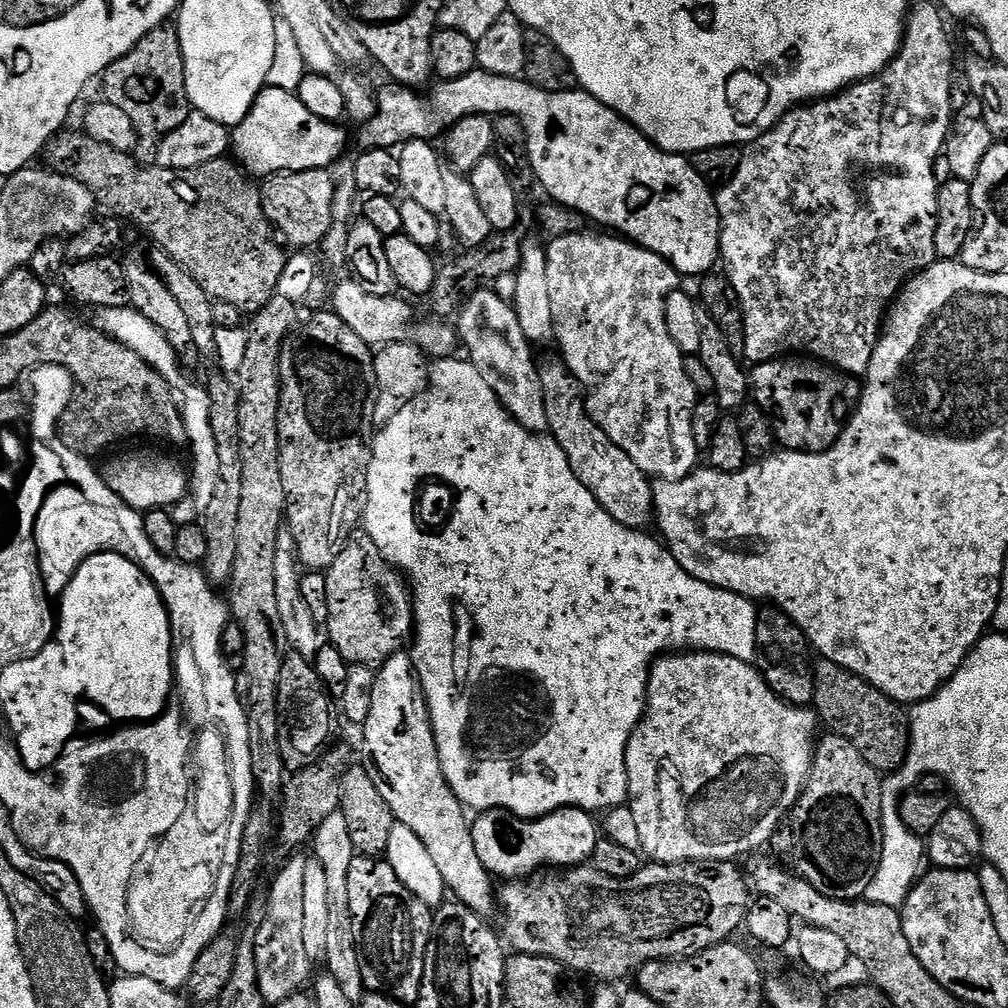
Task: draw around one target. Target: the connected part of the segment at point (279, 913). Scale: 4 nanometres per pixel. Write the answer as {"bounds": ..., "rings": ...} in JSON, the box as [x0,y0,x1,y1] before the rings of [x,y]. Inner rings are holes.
{"bounds":[255,856,314,1006],"rings":[[[296,856],[284,864],[284,869],[276,876],[272,884],[269,896],[266,896],[266,919],[255,929],[256,941],[256,969],[258,970],[258,982],[264,995],[264,1003],[275,1006],[286,998],[297,995],[300,988],[313,975],[314,963],[307,957],[305,939],[302,933],[305,931],[305,873],[308,860],[305,857]]]}

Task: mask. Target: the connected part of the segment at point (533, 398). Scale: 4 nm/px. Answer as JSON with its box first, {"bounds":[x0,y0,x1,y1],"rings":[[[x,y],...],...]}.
{"bounds":[454,286,547,433],"rings":[[[481,286],[459,305],[454,327],[459,343],[468,347],[467,359],[471,360],[478,374],[490,382],[501,406],[523,428],[531,432],[547,433],[546,398],[542,398],[540,364],[532,353],[535,352],[534,345],[528,341],[526,334],[522,334],[522,326],[518,326],[515,307],[499,291]]]}

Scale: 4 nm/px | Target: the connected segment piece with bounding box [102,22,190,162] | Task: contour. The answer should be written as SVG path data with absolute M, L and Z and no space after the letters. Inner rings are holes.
M172 22L159 24L146 38L142 38L122 58L118 58L102 74L103 99L118 106L134 122L138 143L134 155L141 162L153 159L156 146L182 122L190 111L186 90L186 70L177 25Z

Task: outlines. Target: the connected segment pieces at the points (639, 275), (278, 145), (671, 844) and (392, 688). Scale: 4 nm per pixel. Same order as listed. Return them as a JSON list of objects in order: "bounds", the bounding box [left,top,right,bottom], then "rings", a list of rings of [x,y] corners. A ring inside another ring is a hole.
[{"bounds":[546,230,698,480],"rings":[[[581,230],[571,232],[565,236],[553,236],[547,241],[548,261],[546,262],[546,274],[550,277],[550,310],[554,310],[554,326],[556,327],[555,343],[560,343],[562,359],[567,364],[570,371],[580,379],[580,385],[584,387],[586,393],[586,403],[588,412],[606,430],[606,434],[630,458],[634,458],[634,466],[638,466],[649,476],[656,480],[681,480],[696,471],[698,467],[698,451],[694,442],[694,429],[691,425],[692,411],[695,410],[698,394],[686,378],[686,366],[684,365],[685,353],[670,338],[670,330],[666,326],[666,302],[670,294],[681,287],[682,277],[676,271],[672,261],[665,260],[663,256],[654,254],[648,248],[642,248],[638,244],[629,242],[616,234],[604,234],[608,236],[599,236],[596,232],[587,232]]]},{"bounds":[230,86,345,178],"rings":[[[268,86],[256,95],[246,118],[231,129],[230,152],[240,167],[256,178],[315,168],[331,169],[345,155],[344,132],[340,126],[310,114],[295,91]]]},{"bounds":[626,650,818,864],"rings":[[[677,650],[659,657],[648,674],[648,704],[644,707],[644,717],[632,731],[632,737],[626,746],[628,800],[642,838],[640,847],[643,855],[657,864],[686,864],[690,860],[735,861],[740,858],[736,856],[744,856],[755,848],[764,848],[775,828],[795,809],[800,791],[808,781],[814,745],[818,739],[816,724],[818,728],[818,717],[811,707],[786,703],[781,696],[774,694],[774,690],[770,690],[759,667],[753,666],[749,661],[721,652],[703,650]]]},{"bounds":[362,651,494,917],"rings":[[[407,651],[395,652],[384,664],[379,665],[374,682],[374,698],[370,698],[370,718],[362,726],[364,744],[368,747],[366,767],[372,773],[374,782],[378,786],[378,794],[386,798],[393,816],[399,823],[410,826],[418,838],[426,846],[434,866],[442,873],[442,880],[447,891],[452,892],[457,901],[465,904],[482,917],[489,915],[492,904],[494,908],[494,877],[486,870],[482,858],[478,858],[478,850],[474,850],[472,825],[469,813],[460,799],[452,792],[452,787],[446,782],[444,771],[440,769],[436,735],[432,729],[432,719],[428,713],[428,703],[424,697],[424,687],[416,673],[416,667],[411,655]]]}]

